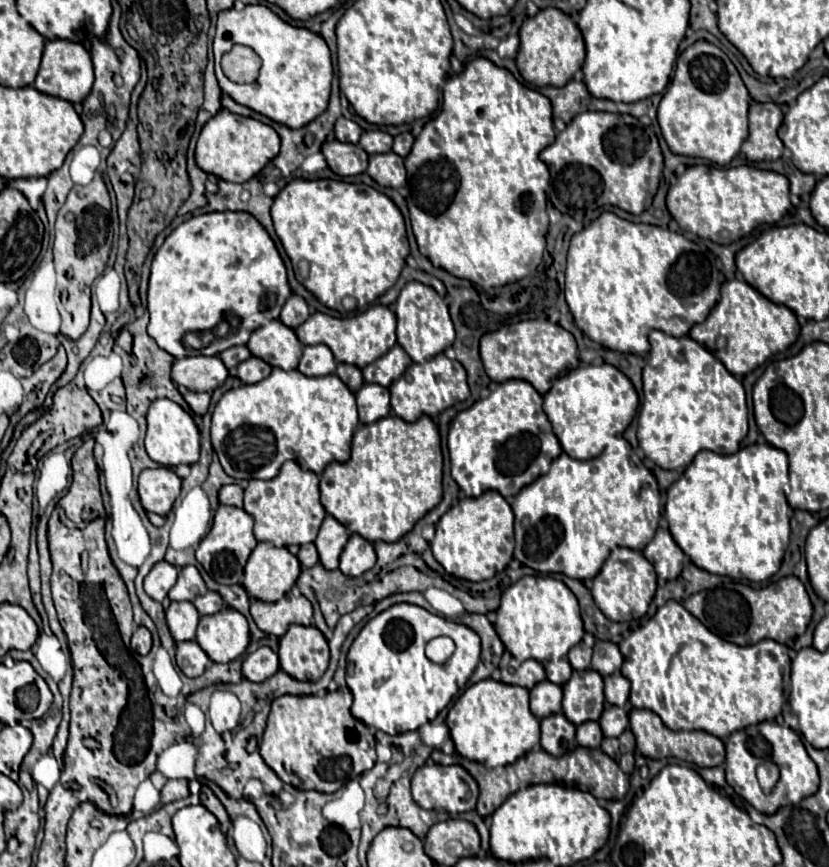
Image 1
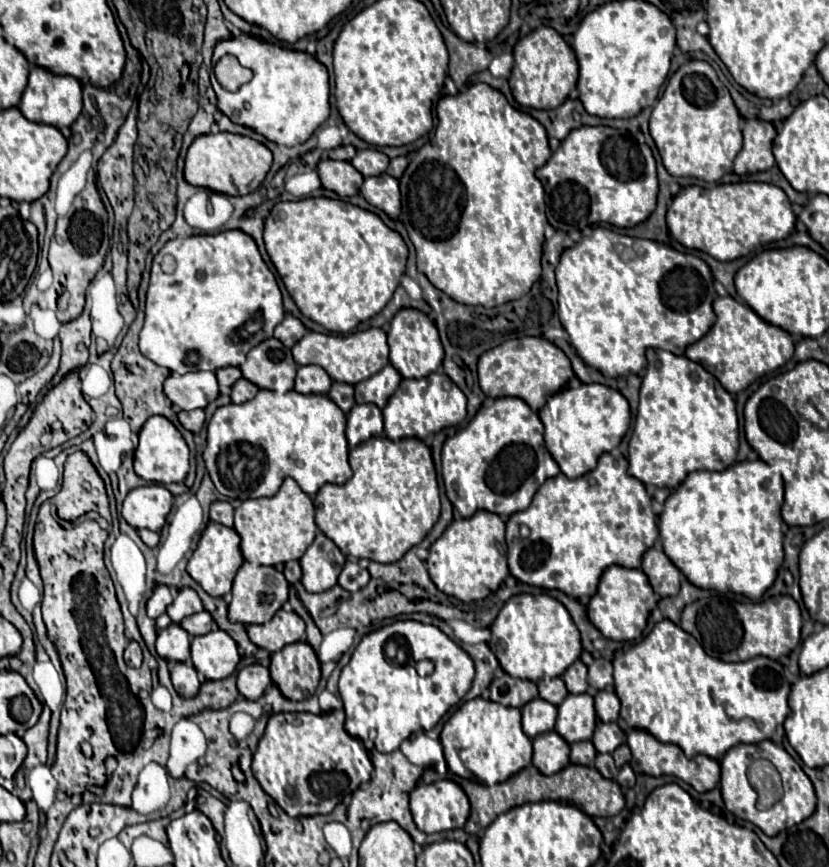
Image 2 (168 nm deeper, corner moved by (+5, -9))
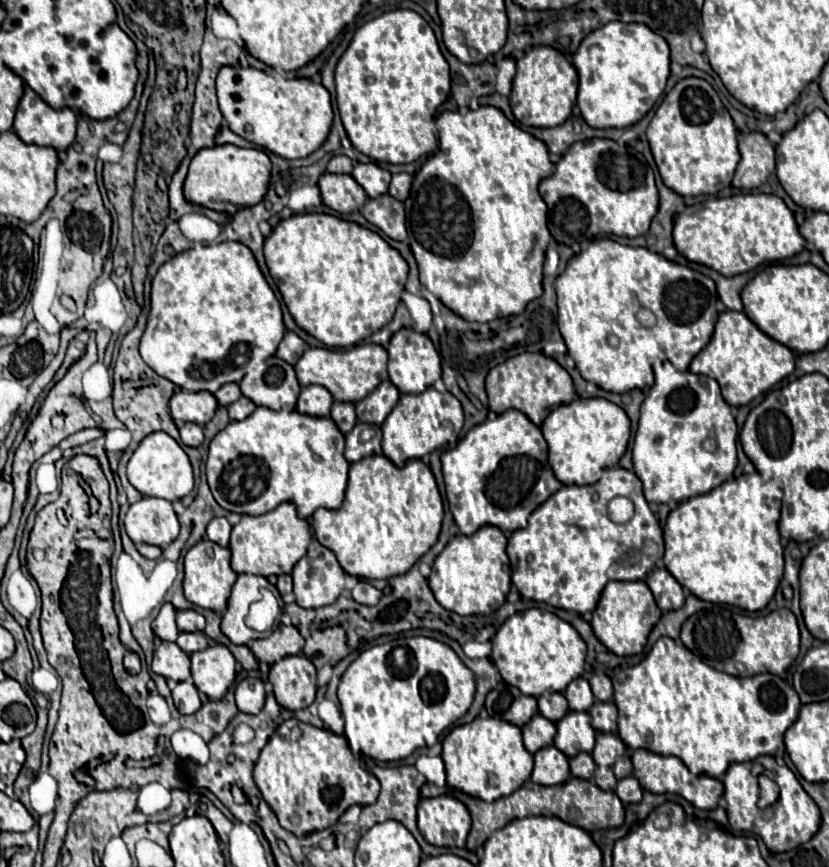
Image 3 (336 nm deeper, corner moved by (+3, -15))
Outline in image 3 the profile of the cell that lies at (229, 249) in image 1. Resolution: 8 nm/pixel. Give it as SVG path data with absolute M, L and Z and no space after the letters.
M219 242L219 244L195 244L189 250L183 250L179 254L175 254L173 258L169 258L157 272L157 276L153 278L153 290L151 290L151 312L149 312L149 320L147 320L147 328L141 336L141 358L163 378L169 378L173 384L177 384L183 390L189 392L197 392L197 390L211 390L215 392L217 388L221 388L227 382L239 382L243 372L245 372L245 362L263 362L269 356L273 356L277 352L277 346L281 342L285 334L285 324L283 324L283 314L281 314L281 304L275 296L275 292L271 290L271 286L267 284L263 272L257 266L257 260L253 256L253 252L241 244L241 242Z

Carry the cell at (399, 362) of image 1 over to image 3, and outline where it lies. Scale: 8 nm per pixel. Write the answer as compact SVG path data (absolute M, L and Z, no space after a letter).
M389 380L381 382L371 394L367 394L363 400L359 400L355 404L359 422L379 424L381 426L383 420L389 416L391 408L397 404L397 400L399 400L397 386Z

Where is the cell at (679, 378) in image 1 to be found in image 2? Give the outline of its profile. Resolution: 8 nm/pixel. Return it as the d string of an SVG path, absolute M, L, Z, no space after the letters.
M651 348L647 350L647 360L649 364L643 376L639 412L629 442L629 474L633 474L643 484L653 484L657 488L677 488L687 478L687 474L695 470L721 472L733 466L739 446L739 422L733 396L717 382L713 374L685 356Z

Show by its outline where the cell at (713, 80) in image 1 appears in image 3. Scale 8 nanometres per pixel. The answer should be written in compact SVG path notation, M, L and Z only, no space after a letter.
M695 76L679 80L657 108L647 128L647 140L665 186L677 194L717 194L731 184L739 162L737 128L707 80Z

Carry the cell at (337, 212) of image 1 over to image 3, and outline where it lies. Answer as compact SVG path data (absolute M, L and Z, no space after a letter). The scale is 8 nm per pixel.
M293 214L265 238L265 262L295 322L329 348L353 346L383 328L395 314L407 282L407 262L377 232L333 214Z

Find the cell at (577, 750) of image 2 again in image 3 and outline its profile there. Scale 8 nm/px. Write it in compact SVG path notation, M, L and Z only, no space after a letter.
M579 752L577 756L573 756L569 760L569 764L571 764L571 774L579 776L583 780L589 780L595 770L595 762L593 762L591 754L587 754L587 752Z

